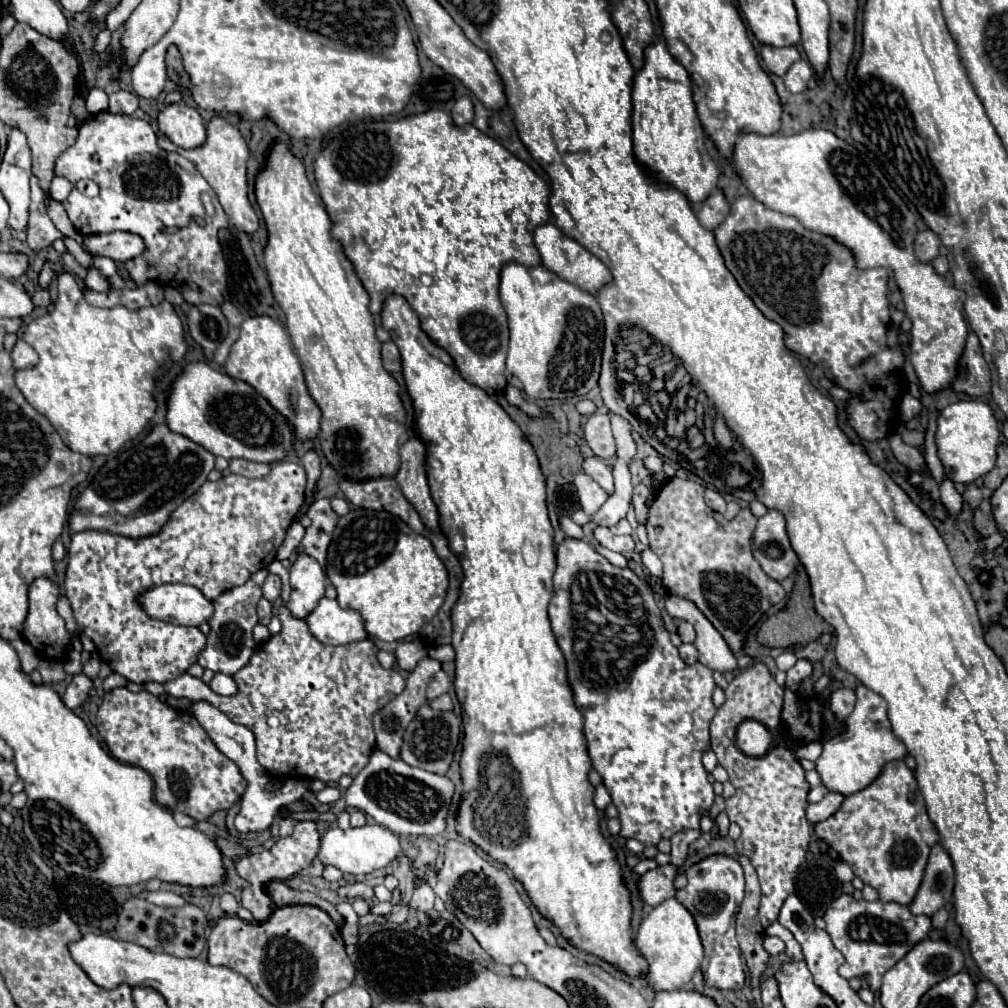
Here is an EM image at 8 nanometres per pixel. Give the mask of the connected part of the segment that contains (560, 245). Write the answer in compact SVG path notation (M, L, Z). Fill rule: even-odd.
M547 221L535 229L535 247L539 249L541 261L547 269L555 271L559 277L563 277L565 281L571 281L573 285L579 285L583 291L587 291L591 295L597 295L599 287L611 281L609 269L595 255L591 255L583 245L579 245L575 239L571 239L571 237L567 239L565 233L551 221Z

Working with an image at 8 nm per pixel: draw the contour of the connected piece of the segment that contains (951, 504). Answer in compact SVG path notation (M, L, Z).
M947 475L943 477L939 489L941 489L941 501L943 501L943 505L945 505L953 515L957 515L957 513L961 511L961 503L963 503L963 499L961 499L961 495L955 491L953 481L951 481Z

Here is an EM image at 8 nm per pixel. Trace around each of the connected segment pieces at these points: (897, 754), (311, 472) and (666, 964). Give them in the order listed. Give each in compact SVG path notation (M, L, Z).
M861 683L857 685L855 695L857 703L853 713L845 719L843 731L823 743L823 753L815 761L815 769L827 791L841 793L845 797L865 789L881 773L885 763L903 759L907 751L905 745L893 735L891 723L887 719L885 699Z
M307 451L305 455L303 455L303 459L301 459L301 465L305 467L305 471L307 471L307 493L311 495L313 493L313 489L315 489L315 483L317 483L317 479L319 479L319 455L315 453L315 451Z
M675 897L653 907L653 911L643 919L637 931L635 945L639 953L649 961L647 981L655 991L681 989L691 981L695 969L699 969L703 961L703 945L699 939L695 919L685 909L685 905L679 903Z

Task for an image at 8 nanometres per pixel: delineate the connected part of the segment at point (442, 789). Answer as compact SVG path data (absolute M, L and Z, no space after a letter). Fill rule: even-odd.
M375 749L369 763L345 791L345 803L347 807L359 809L365 815L373 817L379 825L391 829L397 835L433 837L445 831L445 819L453 799L453 791L455 785L449 777L411 767L403 759L393 759L387 753Z

